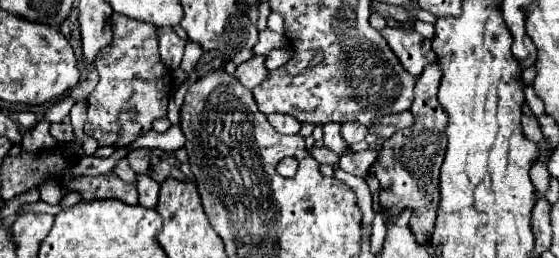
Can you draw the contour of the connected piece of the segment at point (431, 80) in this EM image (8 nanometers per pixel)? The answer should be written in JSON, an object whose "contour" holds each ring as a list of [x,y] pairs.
{"contour":[[[427,66],[427,70],[423,70],[415,82],[415,102],[411,106],[415,124],[405,130],[397,130],[389,140],[385,140],[375,164],[375,176],[381,182],[381,210],[385,212],[391,208],[391,214],[397,214],[403,208],[411,208],[415,214],[411,228],[415,230],[419,242],[423,242],[423,238],[427,238],[433,230],[435,210],[439,204],[439,166],[443,162],[443,150],[447,148],[447,114],[443,114],[443,108],[437,102],[439,82],[439,66]]]}

